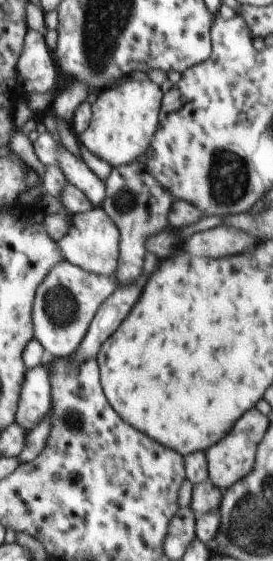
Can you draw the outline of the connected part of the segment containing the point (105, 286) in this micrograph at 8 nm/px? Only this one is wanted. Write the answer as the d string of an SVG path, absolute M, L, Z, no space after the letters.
M65 260L57 263L37 288L32 307L34 338L43 345L47 356L70 356L84 341L100 307L118 287L115 273L95 275Z

